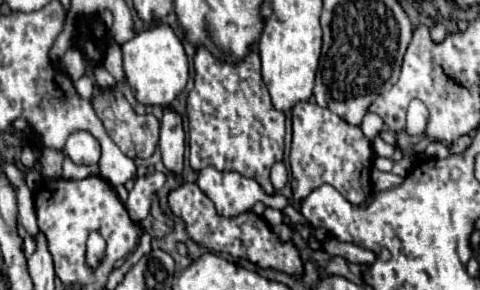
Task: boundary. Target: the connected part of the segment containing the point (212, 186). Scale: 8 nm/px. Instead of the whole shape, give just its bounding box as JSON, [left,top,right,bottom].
[197,167,289,217]

